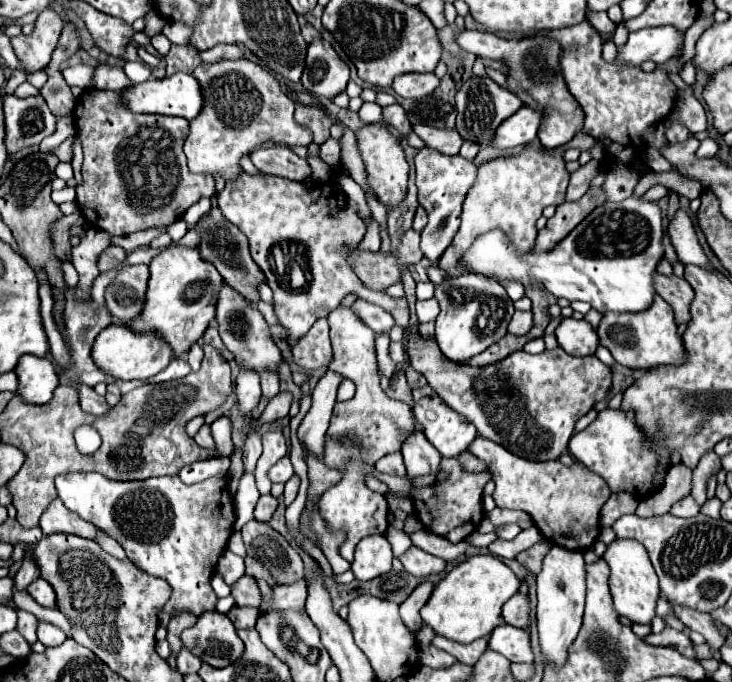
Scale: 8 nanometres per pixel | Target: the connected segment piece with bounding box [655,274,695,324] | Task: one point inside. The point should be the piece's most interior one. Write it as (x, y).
(677, 293)

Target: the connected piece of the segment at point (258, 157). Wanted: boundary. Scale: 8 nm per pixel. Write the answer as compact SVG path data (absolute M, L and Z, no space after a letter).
M287 146L259 148L251 154L251 160L257 166L257 170L261 170L263 174L269 174L269 176L281 176L287 180L303 182L303 180L311 178L311 174L313 174L307 160L299 158Z

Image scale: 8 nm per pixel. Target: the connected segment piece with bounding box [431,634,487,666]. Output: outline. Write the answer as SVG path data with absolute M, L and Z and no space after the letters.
M437 634L437 636L431 640L431 644L437 646L439 650L445 650L445 652L453 654L459 662L469 664L469 666L473 666L473 664L479 660L479 656L487 650L487 638L479 638L479 640L471 642L471 644L459 644L459 642L453 642L453 640L443 638L443 636Z

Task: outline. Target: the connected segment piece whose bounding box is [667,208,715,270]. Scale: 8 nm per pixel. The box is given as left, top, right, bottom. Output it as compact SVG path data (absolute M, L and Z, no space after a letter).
M679 208L675 212L675 216L671 218L671 222L667 226L667 234L669 234L671 244L683 264L695 264L705 270L715 270L713 264L709 262L709 258L705 256L703 248L699 246L693 222L683 208Z

